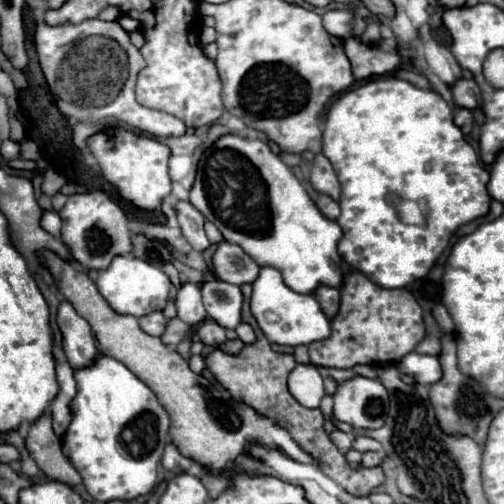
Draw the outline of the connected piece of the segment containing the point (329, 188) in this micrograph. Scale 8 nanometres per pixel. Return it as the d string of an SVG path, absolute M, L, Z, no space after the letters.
M315 155L313 159L313 167L311 167L311 185L319 191L325 193L329 197L333 197L335 201L341 195L341 187L337 181L337 175L333 171L333 165L329 163L329 159L325 159L325 155Z

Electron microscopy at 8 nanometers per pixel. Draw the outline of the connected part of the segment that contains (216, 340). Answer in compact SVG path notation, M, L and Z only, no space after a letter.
M207 317L205 323L201 323L201 327L197 329L197 335L205 345L221 345L227 341L225 329L221 325L217 325L211 317Z

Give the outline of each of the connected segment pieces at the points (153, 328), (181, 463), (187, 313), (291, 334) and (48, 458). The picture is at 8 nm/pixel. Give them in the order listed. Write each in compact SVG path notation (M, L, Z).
M153 311L153 313L149 313L149 315L139 317L139 325L141 325L141 329L143 329L145 333L159 337L159 335L165 331L167 319L165 319L165 315L163 315L161 311Z
M167 445L165 447L165 453L163 453L163 467L171 473L185 473L189 467L191 467L191 459L189 457L183 457L175 445Z
M185 283L181 285L179 293L177 293L177 299L175 299L175 307L177 307L177 317L185 323L189 323L189 327L193 327L193 333L195 333L195 327L205 319L207 311L201 303L201 291L195 283Z
M261 267L259 277L253 281L251 313L271 343L295 347L295 345L309 345L313 341L321 341L331 335L331 323L323 315L315 297L291 291L283 283L281 273L273 267Z
M43 415L35 423L31 423L29 435L27 435L27 451L31 459L37 463L37 467L53 481L61 481L69 487L75 487L81 483L79 473L69 463L69 459L61 451L61 443L57 435L51 429L51 419Z

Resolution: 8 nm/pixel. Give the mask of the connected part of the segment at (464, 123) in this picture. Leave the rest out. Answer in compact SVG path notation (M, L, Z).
M455 109L455 123L463 133L469 133L473 127L473 115L469 109Z

